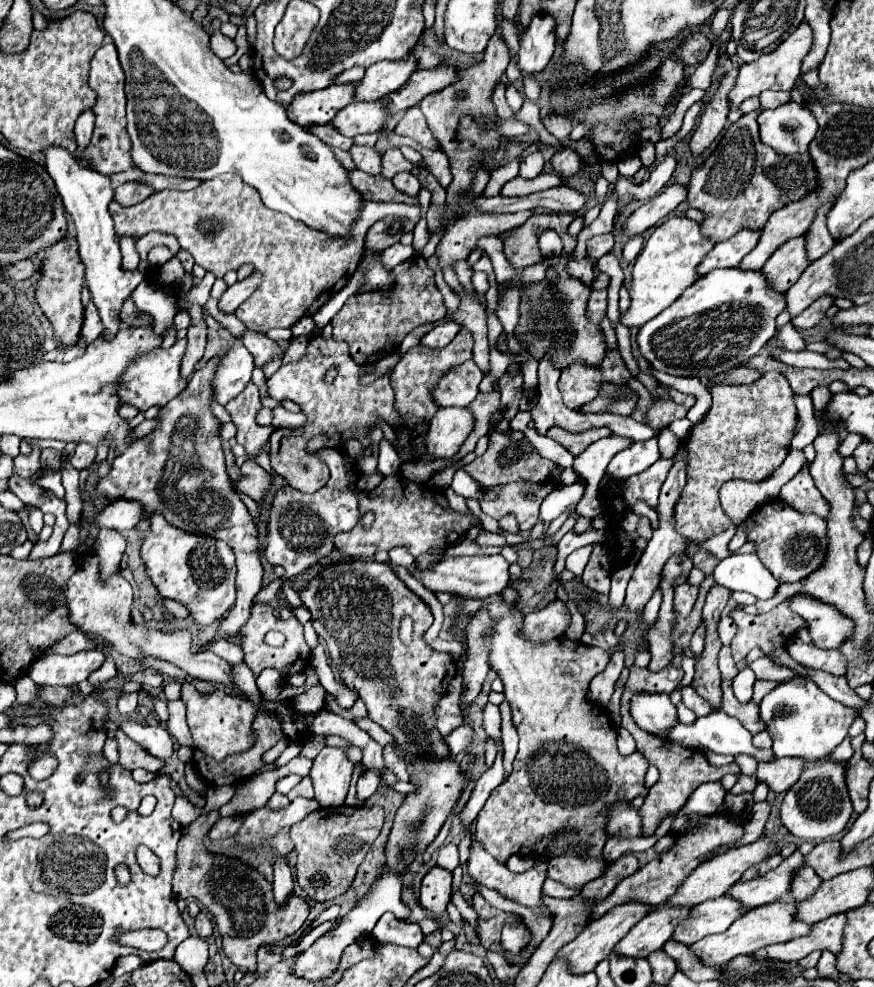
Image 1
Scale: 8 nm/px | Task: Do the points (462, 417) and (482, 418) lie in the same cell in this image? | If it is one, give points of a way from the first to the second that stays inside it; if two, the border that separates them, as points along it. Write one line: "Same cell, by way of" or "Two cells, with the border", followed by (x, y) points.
Two cells, with the border (452, 461), (474, 429), (475, 418), (469, 406)

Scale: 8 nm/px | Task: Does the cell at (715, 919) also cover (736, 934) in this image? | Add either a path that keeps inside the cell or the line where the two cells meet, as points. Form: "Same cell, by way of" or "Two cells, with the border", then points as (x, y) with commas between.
Two cells, with the border (690, 947), (710, 934), (725, 932), (746, 910)

